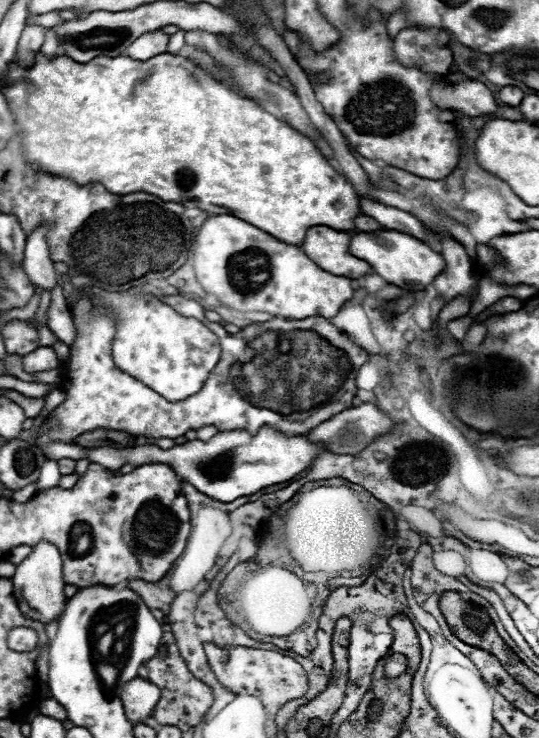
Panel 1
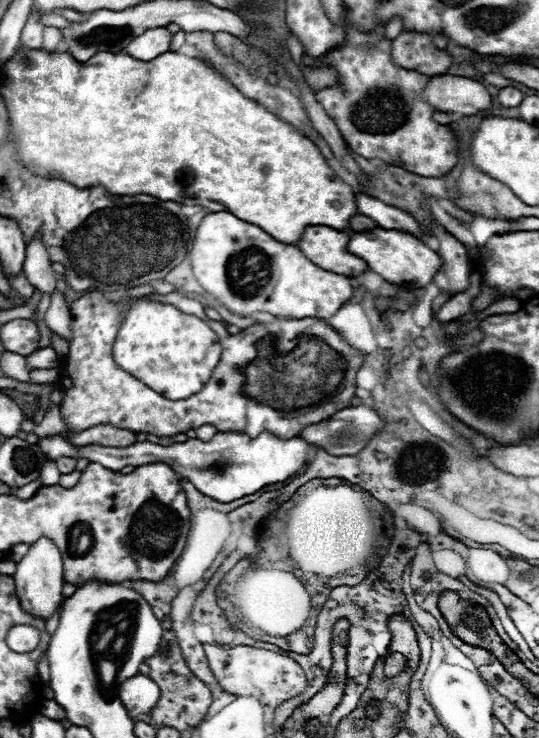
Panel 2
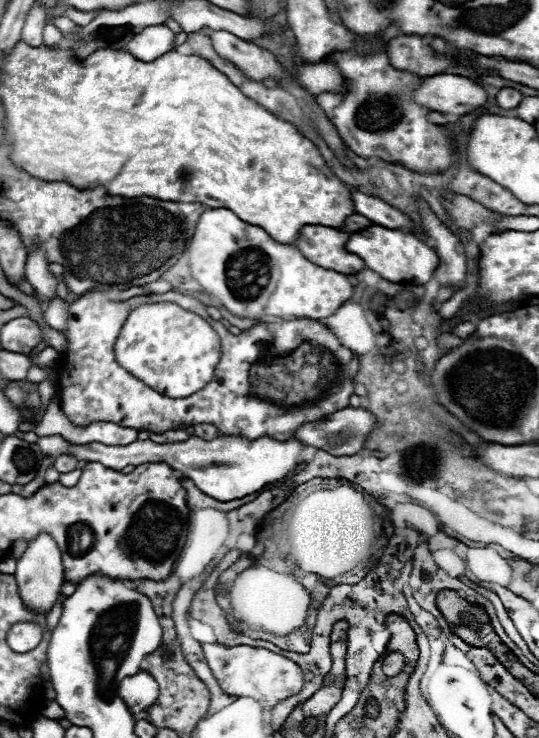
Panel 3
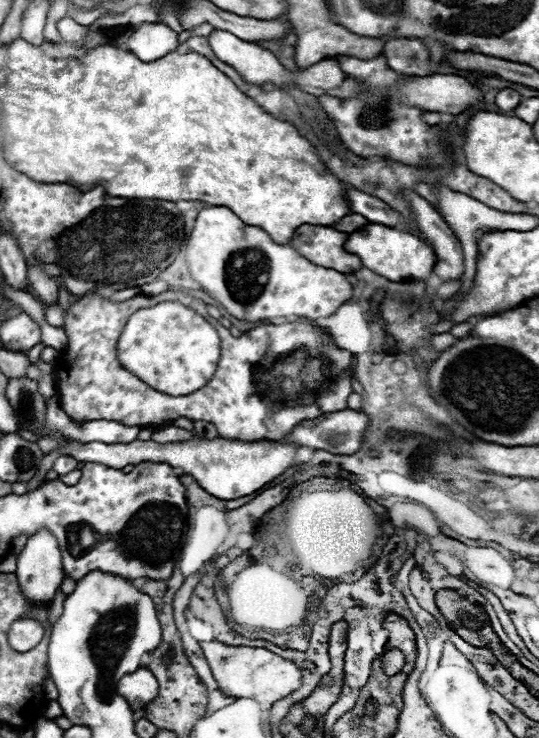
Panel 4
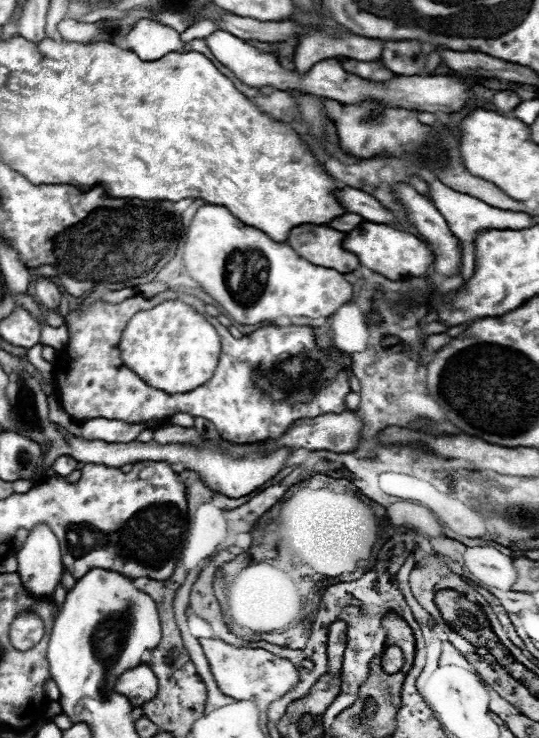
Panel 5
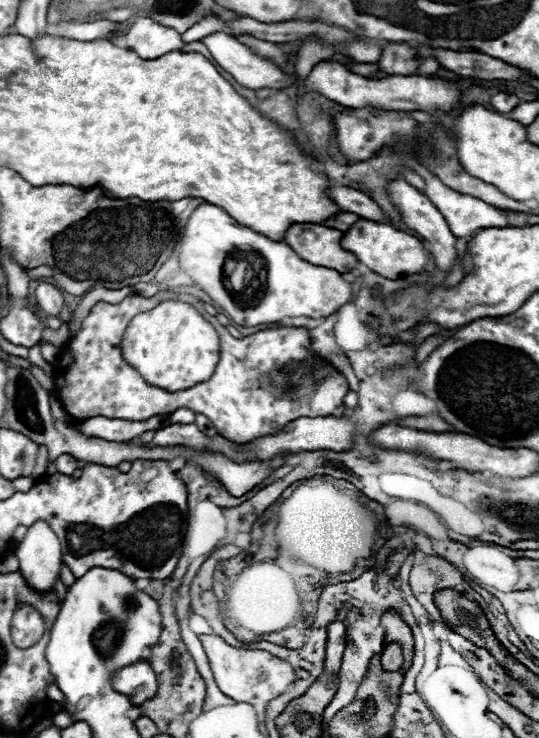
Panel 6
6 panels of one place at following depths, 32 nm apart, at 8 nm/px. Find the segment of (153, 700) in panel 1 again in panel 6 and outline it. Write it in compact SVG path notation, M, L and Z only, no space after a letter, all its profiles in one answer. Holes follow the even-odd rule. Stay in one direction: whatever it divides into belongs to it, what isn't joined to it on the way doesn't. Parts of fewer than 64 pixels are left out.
M136 662L132 666L122 668L114 676L114 690L126 694L132 706L140 706L142 702L154 698L158 690L156 674L148 662Z

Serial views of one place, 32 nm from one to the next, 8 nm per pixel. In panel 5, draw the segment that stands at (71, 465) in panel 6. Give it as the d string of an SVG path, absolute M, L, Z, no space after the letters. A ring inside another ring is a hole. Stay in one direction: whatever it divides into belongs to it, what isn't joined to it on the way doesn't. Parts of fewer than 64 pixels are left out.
M62 456L62 458L58 458L58 460L54 462L54 472L58 472L60 476L68 476L70 472L76 470L76 466L78 466L78 462L76 462L74 458Z

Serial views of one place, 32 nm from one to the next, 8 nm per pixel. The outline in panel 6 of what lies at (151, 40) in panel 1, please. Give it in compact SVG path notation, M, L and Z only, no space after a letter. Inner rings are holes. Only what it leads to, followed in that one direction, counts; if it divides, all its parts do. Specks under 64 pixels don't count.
M138 18L126 34L126 48L134 50L140 58L154 60L184 46L180 34L172 28L160 26L150 18Z

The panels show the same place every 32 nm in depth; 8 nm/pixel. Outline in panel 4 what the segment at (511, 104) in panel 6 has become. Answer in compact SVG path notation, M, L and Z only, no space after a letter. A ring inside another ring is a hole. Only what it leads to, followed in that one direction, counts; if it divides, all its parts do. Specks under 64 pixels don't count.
M504 88L504 90L500 90L496 94L496 106L500 110L504 110L504 112L514 110L520 104L520 100L522 100L522 96L516 90L512 90L512 88Z

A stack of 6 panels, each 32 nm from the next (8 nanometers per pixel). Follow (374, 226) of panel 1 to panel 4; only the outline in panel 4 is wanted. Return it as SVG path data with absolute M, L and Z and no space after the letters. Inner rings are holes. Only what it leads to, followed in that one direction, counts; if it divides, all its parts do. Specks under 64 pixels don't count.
M348 214L334 228L342 230L342 232L354 232L354 230L358 230L358 228L362 228L366 224L368 224L368 220L364 216L360 216L360 214Z

